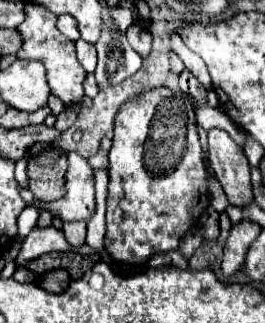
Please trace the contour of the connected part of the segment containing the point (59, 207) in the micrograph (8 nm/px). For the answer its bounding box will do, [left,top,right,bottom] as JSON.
[31,152,95,222]

